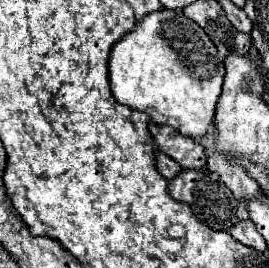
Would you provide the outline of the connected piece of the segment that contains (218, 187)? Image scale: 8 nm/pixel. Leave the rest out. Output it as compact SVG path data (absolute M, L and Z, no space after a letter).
M193 169L193 171L181 171L175 179L169 181L169 193L173 199L183 201L191 207L191 211L197 215L197 219L211 229L229 231L237 221L237 199L231 193L231 189L219 179L217 173L211 173L209 169Z

